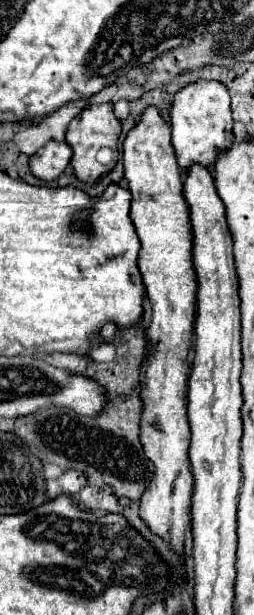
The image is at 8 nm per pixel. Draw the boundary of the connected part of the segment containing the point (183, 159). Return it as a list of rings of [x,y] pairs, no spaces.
[[[196,80],[180,88],[174,96],[170,108],[172,122],[172,144],[176,150],[176,160],[182,170],[186,170],[192,160],[198,164],[214,164],[218,150],[224,150],[232,144],[232,114],[230,114],[230,96],[222,82],[218,80]]]

